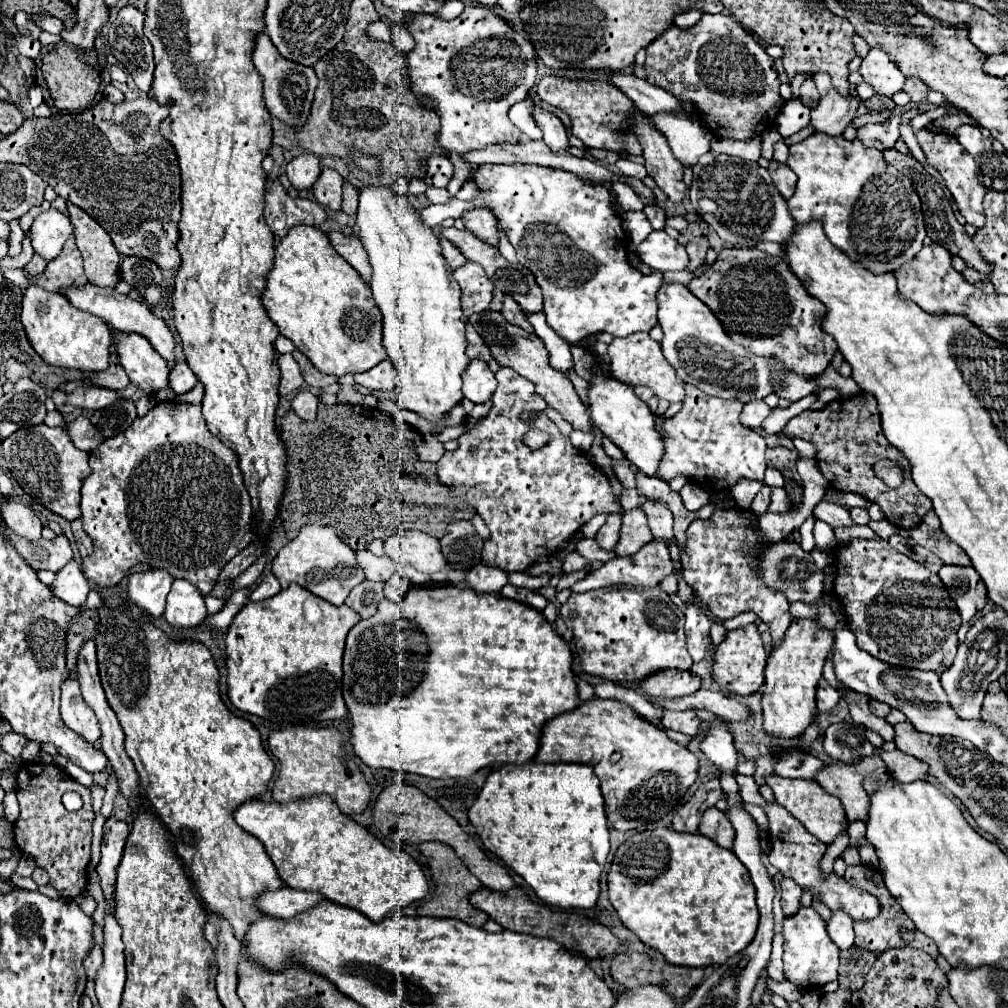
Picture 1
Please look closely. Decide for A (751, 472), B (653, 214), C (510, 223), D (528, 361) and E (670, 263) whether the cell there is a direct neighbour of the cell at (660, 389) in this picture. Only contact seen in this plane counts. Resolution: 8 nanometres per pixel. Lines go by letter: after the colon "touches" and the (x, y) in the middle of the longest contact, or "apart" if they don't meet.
A: touches (684, 391)
B: apart
C: touches (632, 333)
D: apart
E: apart

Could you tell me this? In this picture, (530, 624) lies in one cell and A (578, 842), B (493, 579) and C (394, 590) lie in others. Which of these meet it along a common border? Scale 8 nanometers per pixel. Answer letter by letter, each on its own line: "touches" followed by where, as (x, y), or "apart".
A: touches (512, 764)
B: touches (481, 593)
C: touches (403, 598)

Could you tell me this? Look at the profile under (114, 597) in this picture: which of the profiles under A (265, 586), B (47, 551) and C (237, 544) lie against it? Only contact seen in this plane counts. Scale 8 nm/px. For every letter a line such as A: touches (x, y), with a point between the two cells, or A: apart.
A: apart
B: apart
C: touches (107, 587)

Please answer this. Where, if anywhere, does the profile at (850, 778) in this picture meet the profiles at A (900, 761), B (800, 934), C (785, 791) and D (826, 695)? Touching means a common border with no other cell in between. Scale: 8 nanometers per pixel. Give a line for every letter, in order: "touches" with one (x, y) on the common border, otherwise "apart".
A: touches (884, 764)
B: apart
C: touches (835, 797)
D: apart

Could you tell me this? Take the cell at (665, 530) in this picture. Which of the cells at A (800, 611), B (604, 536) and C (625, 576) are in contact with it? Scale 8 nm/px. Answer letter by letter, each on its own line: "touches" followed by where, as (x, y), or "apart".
A: apart
B: apart
C: touches (660, 540)

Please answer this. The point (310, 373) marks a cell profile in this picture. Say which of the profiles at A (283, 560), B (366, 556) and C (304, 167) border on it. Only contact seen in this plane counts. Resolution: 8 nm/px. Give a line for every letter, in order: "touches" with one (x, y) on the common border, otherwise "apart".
A: apart
B: apart
C: apart

